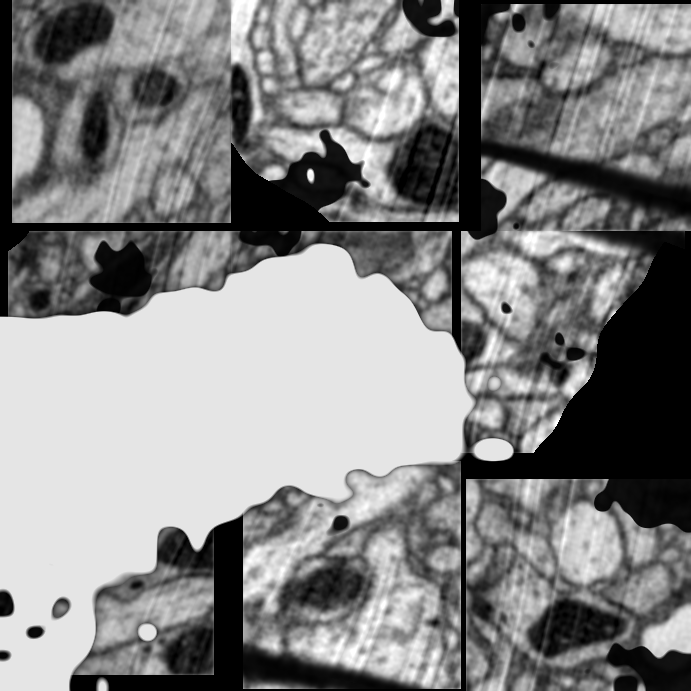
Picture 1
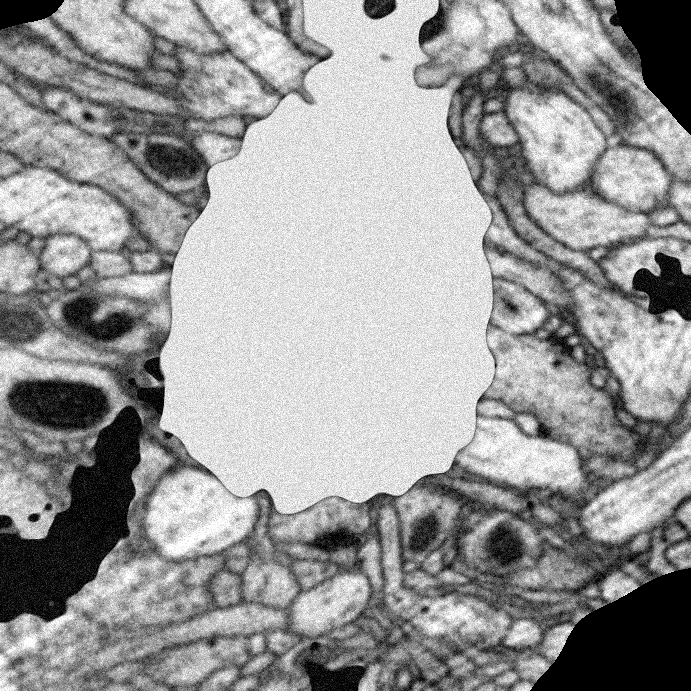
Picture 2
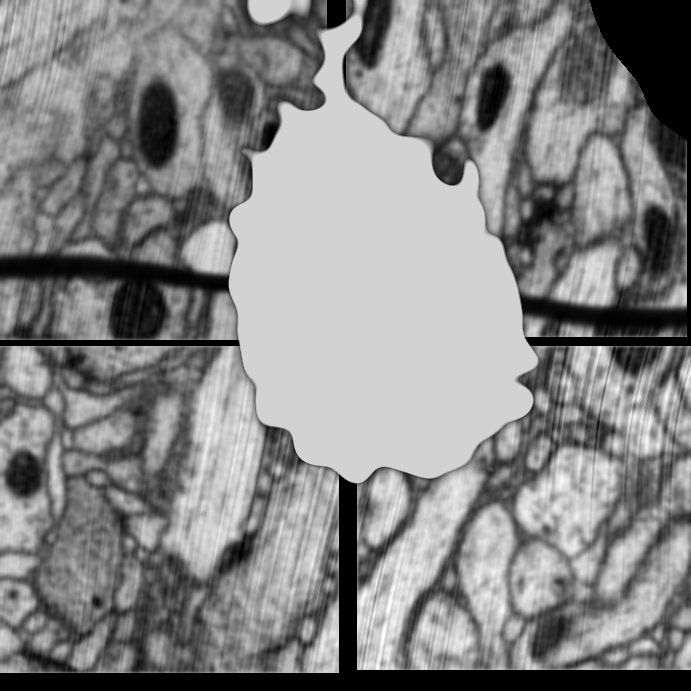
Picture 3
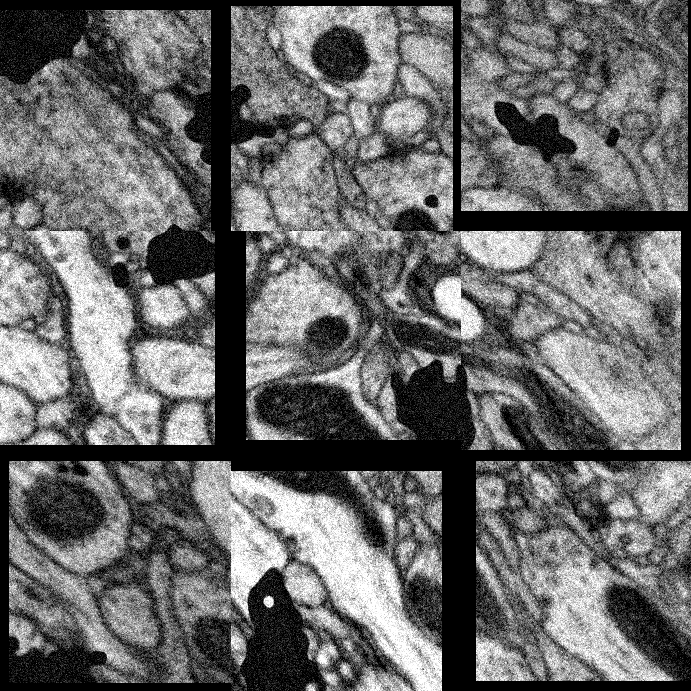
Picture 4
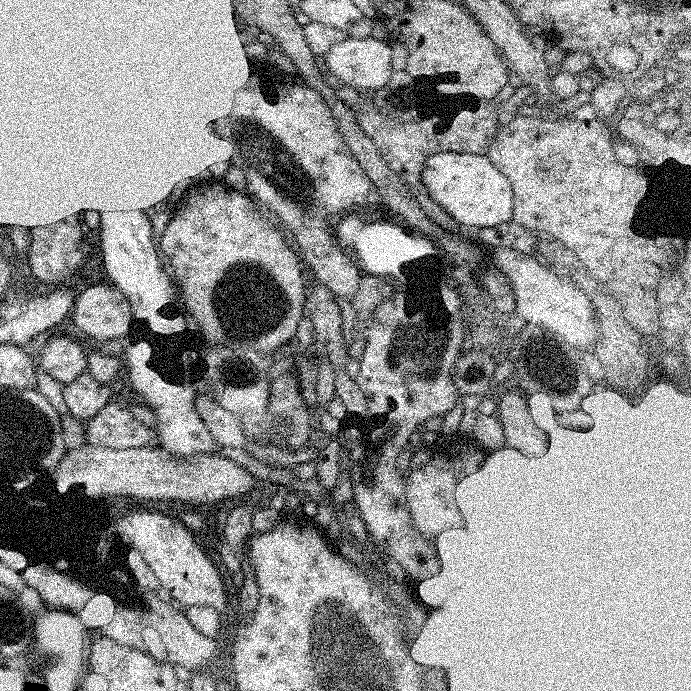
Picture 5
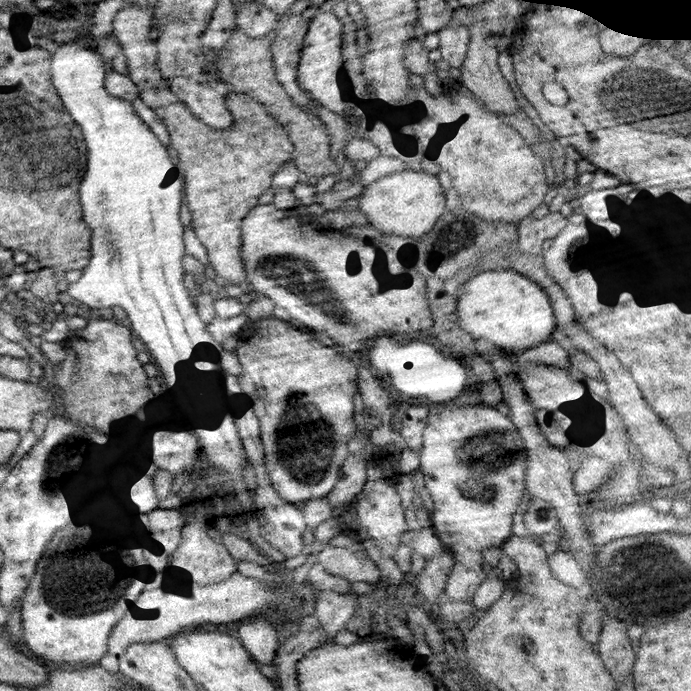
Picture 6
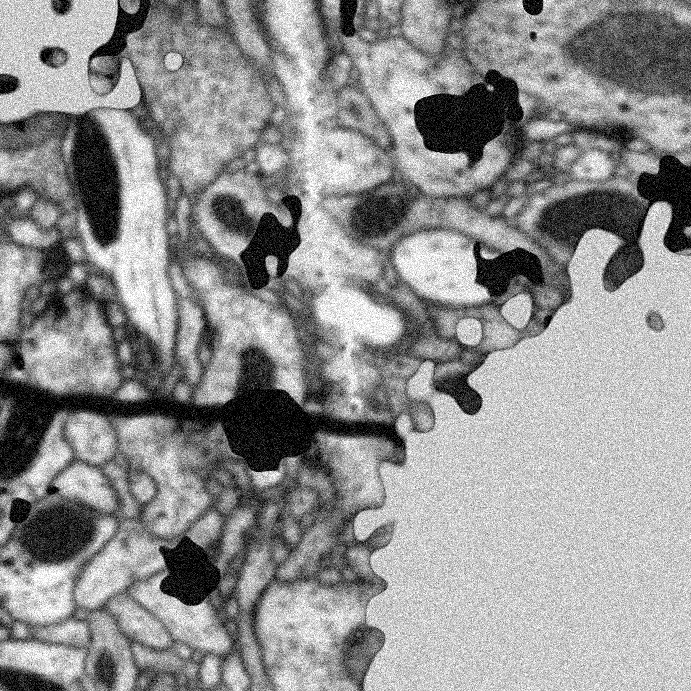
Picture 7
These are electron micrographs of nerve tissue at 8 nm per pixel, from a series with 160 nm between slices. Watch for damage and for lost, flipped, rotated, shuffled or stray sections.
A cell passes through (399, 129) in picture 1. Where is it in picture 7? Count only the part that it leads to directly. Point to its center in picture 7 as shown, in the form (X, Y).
(78, 482)

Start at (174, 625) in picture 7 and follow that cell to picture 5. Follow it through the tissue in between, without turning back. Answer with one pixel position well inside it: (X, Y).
(166, 548)

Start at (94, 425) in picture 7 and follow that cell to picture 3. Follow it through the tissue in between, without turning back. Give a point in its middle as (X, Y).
(510, 433)

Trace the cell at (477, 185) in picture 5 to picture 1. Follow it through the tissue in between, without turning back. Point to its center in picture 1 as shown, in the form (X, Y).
(588, 543)

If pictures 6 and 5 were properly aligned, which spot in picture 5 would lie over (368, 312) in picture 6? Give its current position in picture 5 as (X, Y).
(310, 170)

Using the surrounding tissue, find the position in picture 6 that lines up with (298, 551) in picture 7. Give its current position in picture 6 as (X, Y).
(323, 617)

